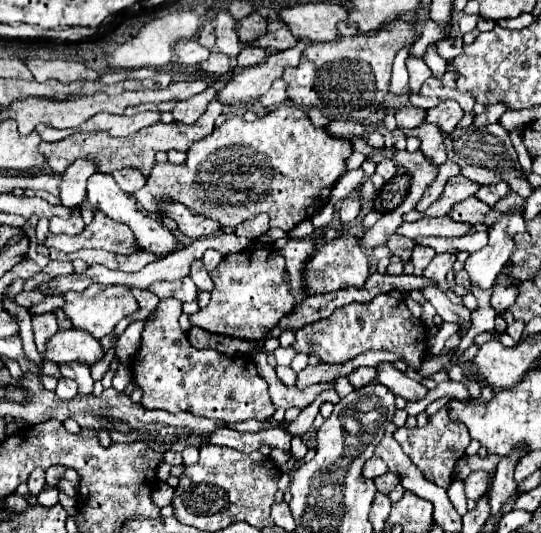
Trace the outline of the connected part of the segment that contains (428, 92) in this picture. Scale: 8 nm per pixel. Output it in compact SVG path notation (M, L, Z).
M449 64L441 78L429 78L421 86L419 92L409 92L409 102L429 110L429 108L435 108L439 102L445 102L449 98L449 100L459 102L459 106L465 112L473 112L475 100L473 100L473 96L459 92L457 78L459 78L459 72Z

